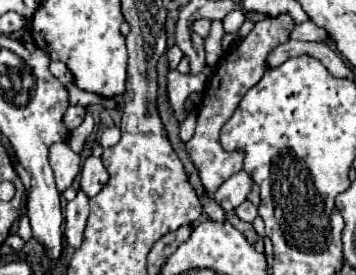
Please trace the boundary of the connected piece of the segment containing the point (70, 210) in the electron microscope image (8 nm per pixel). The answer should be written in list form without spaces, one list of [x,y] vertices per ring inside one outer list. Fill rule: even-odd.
[[[79,191],[77,197],[73,201],[67,203],[65,207],[65,241],[71,247],[79,247],[83,241],[83,231],[87,225],[87,217],[89,217],[89,197]]]

